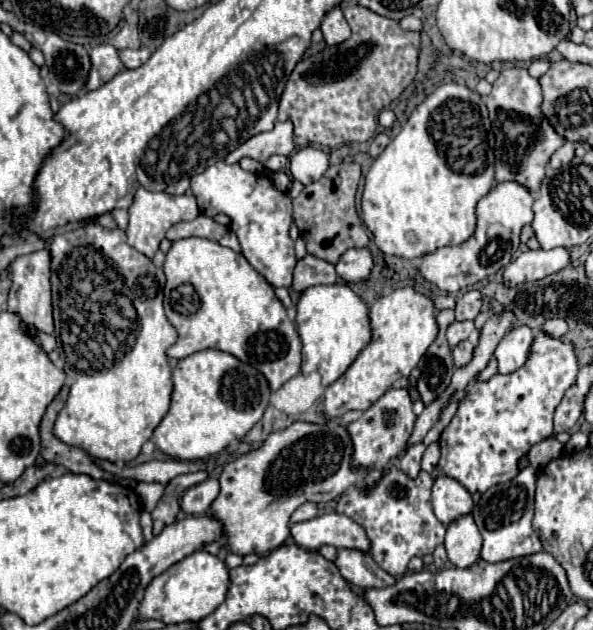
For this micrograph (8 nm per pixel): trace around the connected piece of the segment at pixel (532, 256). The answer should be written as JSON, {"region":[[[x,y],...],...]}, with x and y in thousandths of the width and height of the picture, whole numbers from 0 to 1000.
{"region":[[[904,395],[904,398],[884,398],[863,421],[850,430],[850,446],[857,452],[874,452],[884,446],[907,446],[931,433],[948,430],[961,417],[961,398],[958,395]]]}

